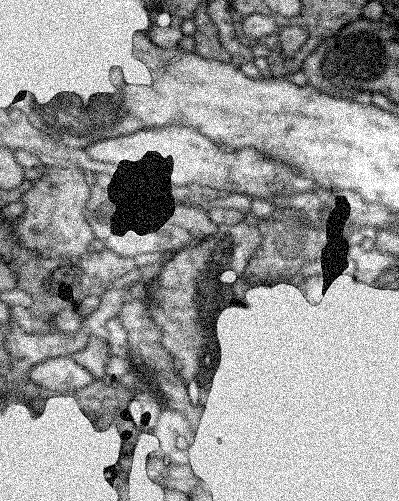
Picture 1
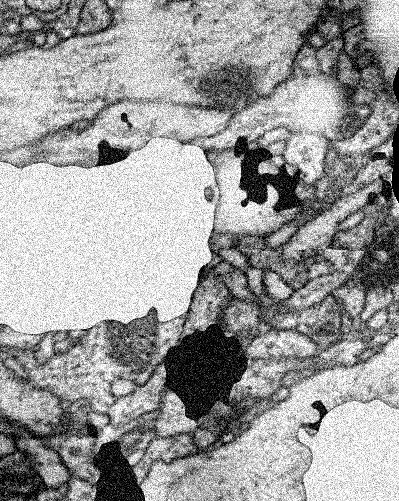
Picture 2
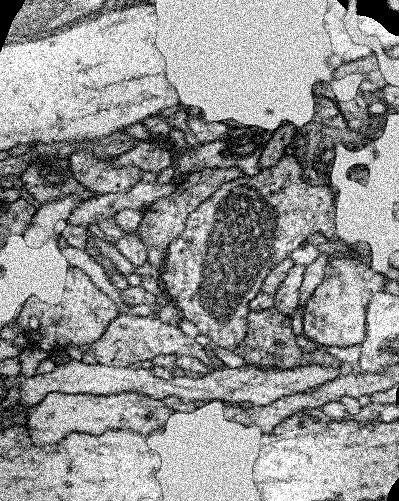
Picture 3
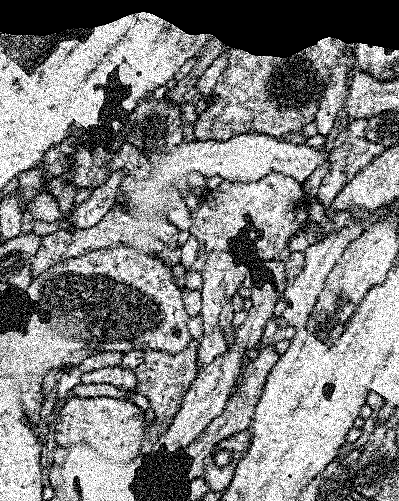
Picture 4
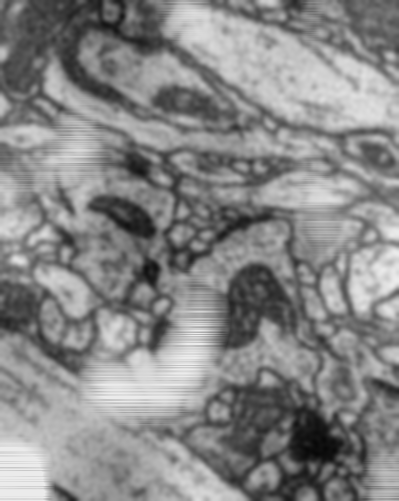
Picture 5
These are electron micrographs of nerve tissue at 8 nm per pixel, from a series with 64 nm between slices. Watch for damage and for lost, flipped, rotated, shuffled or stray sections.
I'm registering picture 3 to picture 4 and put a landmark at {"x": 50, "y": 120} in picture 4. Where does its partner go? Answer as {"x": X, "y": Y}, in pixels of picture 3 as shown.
{"x": 96, "y": 111}

